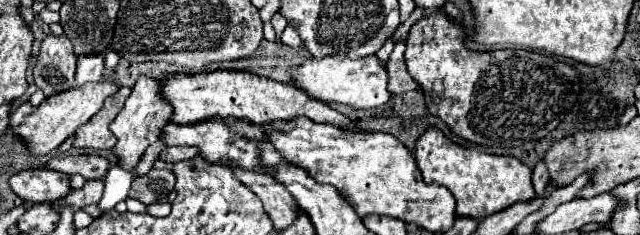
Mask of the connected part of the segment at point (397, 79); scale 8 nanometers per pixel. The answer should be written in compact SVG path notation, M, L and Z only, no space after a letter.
M397 41L393 53L391 53L389 61L387 61L389 91L391 91L393 95L399 95L399 93L407 93L407 91L415 91L415 89L417 89L415 79L409 75L407 67L405 67L403 53L405 53L405 41Z

